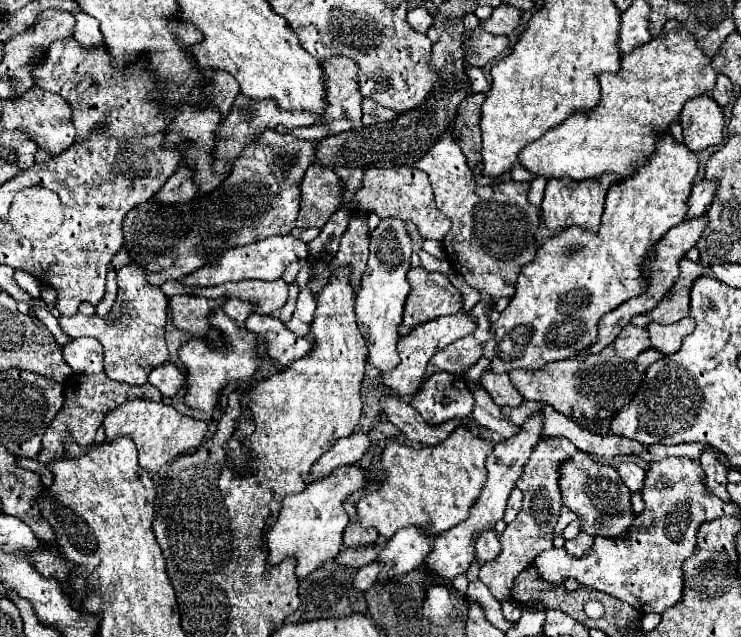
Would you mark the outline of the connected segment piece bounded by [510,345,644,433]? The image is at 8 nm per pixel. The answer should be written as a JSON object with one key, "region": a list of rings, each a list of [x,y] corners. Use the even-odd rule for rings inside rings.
{"region":[[[608,345],[598,355],[576,355],[574,359],[570,357],[562,361],[552,361],[536,371],[510,371],[510,379],[524,399],[548,403],[562,415],[578,421],[580,425],[584,425],[584,417],[590,421],[598,419],[600,427],[596,423],[584,425],[598,433],[608,433],[612,417],[616,415],[616,411],[620,411],[620,407],[624,407],[624,403],[628,403],[628,399],[632,399],[642,377],[644,375],[634,369],[632,361],[624,361],[614,355],[612,345]]]}

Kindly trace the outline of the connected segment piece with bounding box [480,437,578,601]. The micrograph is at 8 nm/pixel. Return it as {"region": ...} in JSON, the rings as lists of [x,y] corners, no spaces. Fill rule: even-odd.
{"region":[[[544,437],[538,441],[538,445],[534,447],[528,463],[522,469],[522,475],[516,481],[516,487],[522,491],[524,499],[522,499],[522,509],[516,515],[516,519],[504,529],[504,533],[500,535],[500,543],[502,543],[502,553],[484,563],[480,569],[480,581],[484,585],[488,585],[488,589],[492,591],[492,595],[496,595],[496,599],[506,601],[510,599],[510,587],[514,577],[524,571],[526,567],[530,567],[534,563],[534,557],[552,547],[552,529],[558,521],[560,515],[560,507],[562,507],[562,499],[560,499],[560,489],[556,487],[558,483],[558,467],[564,459],[570,459],[576,453],[576,445],[572,441],[568,441],[566,437]]]}

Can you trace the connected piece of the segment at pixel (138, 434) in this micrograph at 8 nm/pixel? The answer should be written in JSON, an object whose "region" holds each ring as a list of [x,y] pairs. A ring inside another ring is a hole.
{"region":[[[134,399],[134,401],[126,401],[126,403],[118,405],[116,409],[112,409],[106,415],[104,427],[106,427],[108,441],[114,437],[122,437],[122,435],[130,437],[138,447],[140,467],[146,471],[152,471],[152,473],[156,473],[162,465],[172,463],[178,455],[198,449],[198,445],[202,443],[202,439],[208,431],[206,421],[200,421],[194,417],[184,417],[172,405],[154,403],[154,401],[146,401],[146,399]]]}

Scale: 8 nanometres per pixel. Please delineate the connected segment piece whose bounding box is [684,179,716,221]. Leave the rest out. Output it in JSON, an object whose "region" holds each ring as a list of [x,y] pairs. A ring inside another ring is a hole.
{"region":[[[702,179],[700,183],[694,185],[692,189],[692,195],[688,199],[688,213],[686,213],[686,221],[694,219],[694,217],[702,217],[712,201],[712,195],[716,191],[716,181],[708,181],[708,179]]]}

